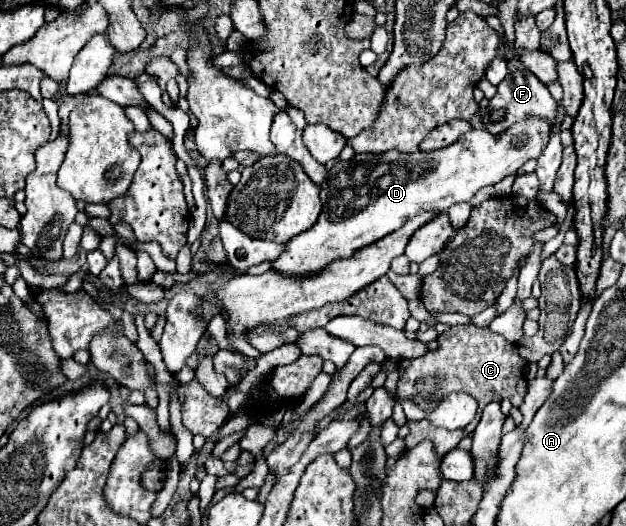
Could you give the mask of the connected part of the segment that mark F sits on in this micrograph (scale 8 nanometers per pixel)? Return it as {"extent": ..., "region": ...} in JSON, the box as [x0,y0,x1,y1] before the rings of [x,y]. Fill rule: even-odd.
{"extent":[470,59,558,133],"region":[[[510,59],[508,61],[508,75],[498,85],[498,93],[494,95],[494,99],[490,99],[490,105],[486,109],[480,109],[470,119],[470,125],[474,129],[488,129],[490,133],[502,133],[510,125],[526,119],[526,117],[546,119],[546,121],[550,121],[550,127],[552,127],[556,123],[556,119],[558,119],[558,103],[552,99],[548,87],[534,73],[530,73],[518,59]],[[490,113],[496,113],[494,115],[496,119],[492,119]]]}

